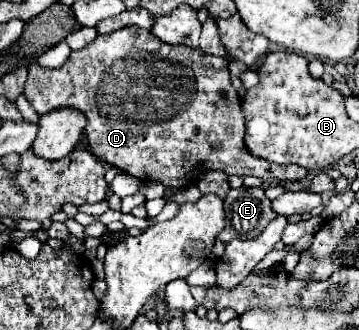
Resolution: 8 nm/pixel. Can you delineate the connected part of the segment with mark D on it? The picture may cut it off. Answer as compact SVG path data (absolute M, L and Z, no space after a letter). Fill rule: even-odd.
M125 27L109 35L99 35L85 49L73 51L67 63L59 69L43 69L33 63L25 81L25 97L37 115L55 109L71 107L87 117L83 129L91 153L137 177L141 183L157 181L169 189L189 187L205 171L223 171L227 175L255 175L263 181L303 181L309 171L297 165L275 165L259 157L251 157L243 145L245 117L241 113L241 99L229 81L227 59L205 55L201 49L185 45L167 45L153 37L149 29Z

